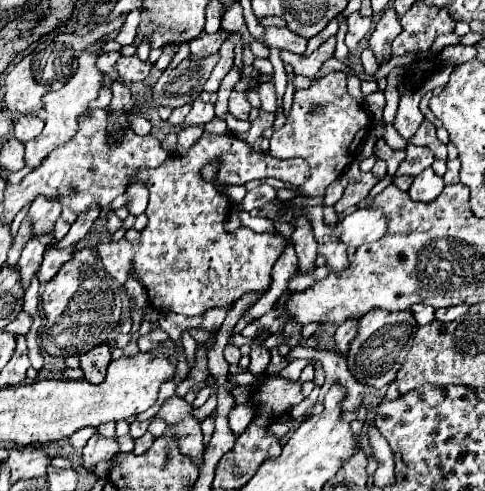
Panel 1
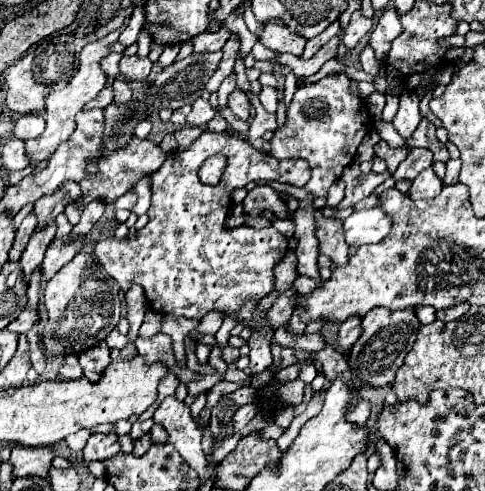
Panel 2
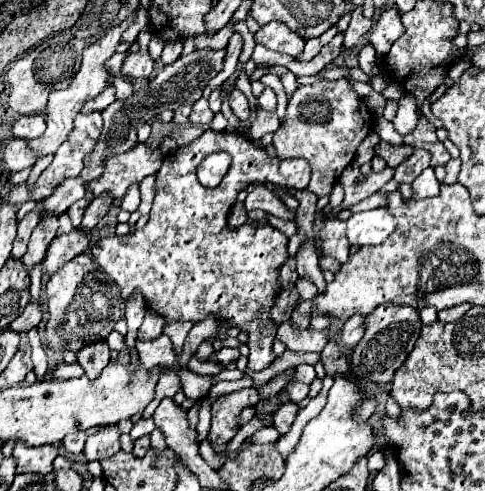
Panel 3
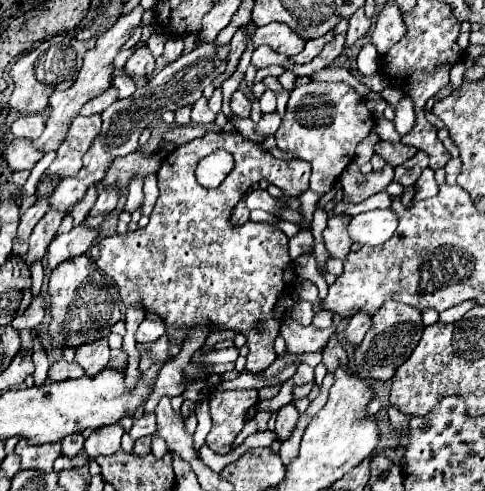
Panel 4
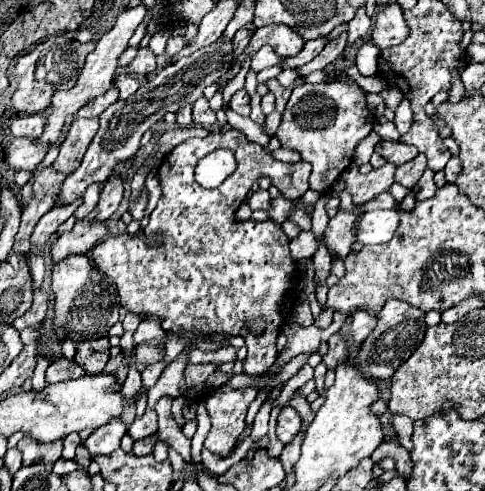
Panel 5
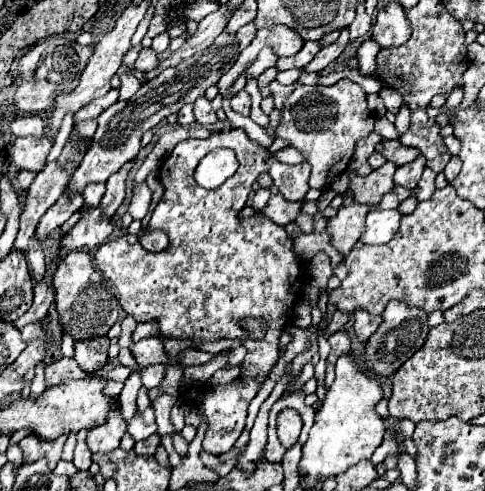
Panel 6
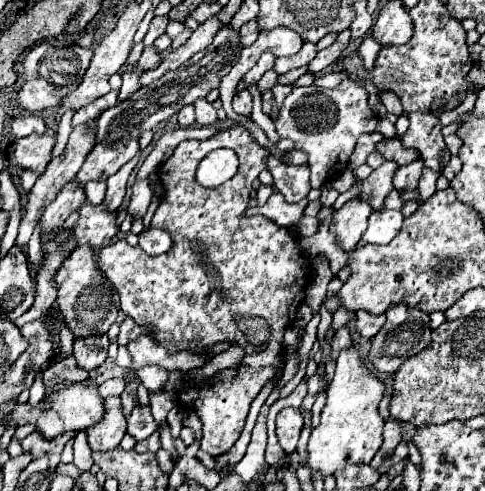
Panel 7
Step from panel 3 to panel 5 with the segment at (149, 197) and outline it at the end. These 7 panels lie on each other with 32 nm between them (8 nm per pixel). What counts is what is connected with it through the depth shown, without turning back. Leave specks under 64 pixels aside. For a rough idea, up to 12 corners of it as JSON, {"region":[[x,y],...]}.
{"region":[[158,174],[146,176],[146,188],[150,192],[146,214],[156,208],[162,196]]}

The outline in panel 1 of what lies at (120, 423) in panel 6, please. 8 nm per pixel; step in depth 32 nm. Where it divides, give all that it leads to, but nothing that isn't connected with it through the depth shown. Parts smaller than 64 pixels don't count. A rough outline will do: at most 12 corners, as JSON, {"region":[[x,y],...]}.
{"region":[[92,436],[84,446],[84,466],[120,452],[116,438]]}

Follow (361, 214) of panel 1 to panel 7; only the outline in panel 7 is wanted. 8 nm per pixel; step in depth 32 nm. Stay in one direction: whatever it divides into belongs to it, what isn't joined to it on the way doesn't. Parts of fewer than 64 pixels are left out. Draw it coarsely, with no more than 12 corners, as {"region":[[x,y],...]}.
{"region":[[372,212],[362,240],[388,244],[402,228],[402,212]]}

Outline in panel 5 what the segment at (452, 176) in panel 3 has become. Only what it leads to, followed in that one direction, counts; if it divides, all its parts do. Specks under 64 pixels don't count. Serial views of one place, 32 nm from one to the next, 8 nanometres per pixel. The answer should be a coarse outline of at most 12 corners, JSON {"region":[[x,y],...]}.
{"region":[[452,156],[446,164],[446,182],[454,184],[462,168],[460,158]]}

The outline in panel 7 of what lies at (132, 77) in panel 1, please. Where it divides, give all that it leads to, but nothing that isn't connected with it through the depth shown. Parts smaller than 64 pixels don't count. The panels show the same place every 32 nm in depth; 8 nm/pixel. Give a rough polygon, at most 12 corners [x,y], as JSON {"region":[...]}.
{"region":[[146,46],[138,68],[142,72],[158,68],[162,56],[156,46]]}

